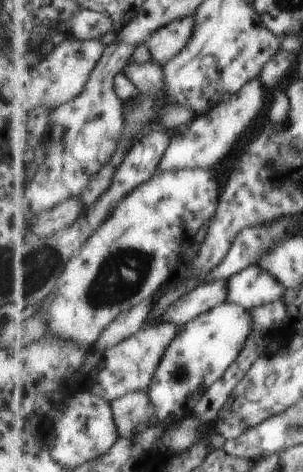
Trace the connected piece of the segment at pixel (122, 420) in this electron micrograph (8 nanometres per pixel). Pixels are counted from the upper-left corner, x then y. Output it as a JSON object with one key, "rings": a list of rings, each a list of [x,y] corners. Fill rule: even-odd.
{"rings":[[[145,391],[127,393],[110,403],[122,437],[135,437],[159,424],[156,407]]]}

